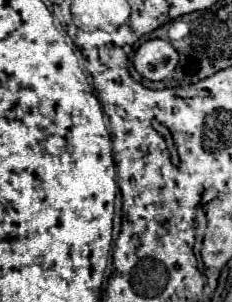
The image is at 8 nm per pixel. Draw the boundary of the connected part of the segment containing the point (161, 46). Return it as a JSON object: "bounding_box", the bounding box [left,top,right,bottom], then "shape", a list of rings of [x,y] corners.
{"bounding_box":[133,40,179,80],"shape":[[[147,40],[135,52],[133,64],[137,72],[147,80],[165,80],[173,74],[175,66],[179,64],[179,54],[171,46],[169,40]]]}

